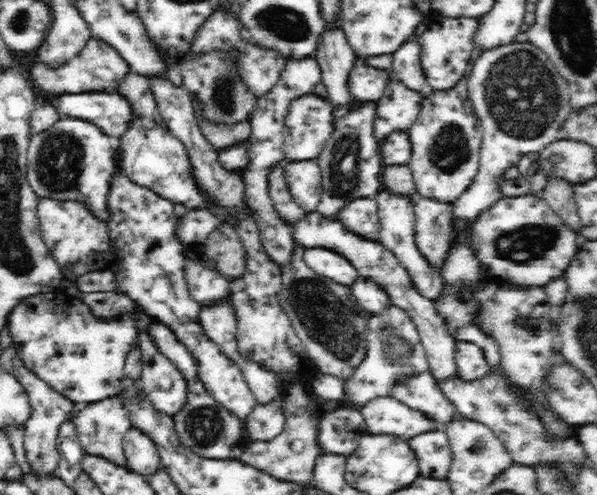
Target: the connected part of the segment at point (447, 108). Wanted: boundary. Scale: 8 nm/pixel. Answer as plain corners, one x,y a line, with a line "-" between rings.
464,82
452,89
429,90
417,119
406,129
411,153
407,161
418,191
435,199
454,202
471,183
479,161
482,126
468,101

